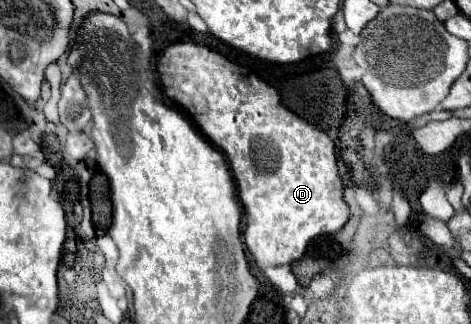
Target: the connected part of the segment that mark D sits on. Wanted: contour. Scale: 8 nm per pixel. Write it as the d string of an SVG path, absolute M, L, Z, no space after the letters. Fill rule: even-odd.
M191 42L171 44L159 60L159 74L163 92L181 104L182 109L191 114L189 117L197 122L195 124L201 128L201 132L227 154L247 216L243 236L245 246L261 270L271 266L291 266L293 262L301 260L313 238L339 232L347 224L349 206L343 200L343 182L335 160L333 140L281 106L279 94L273 90L273 86L265 84L255 74L245 72L241 66L229 62L221 54Z

